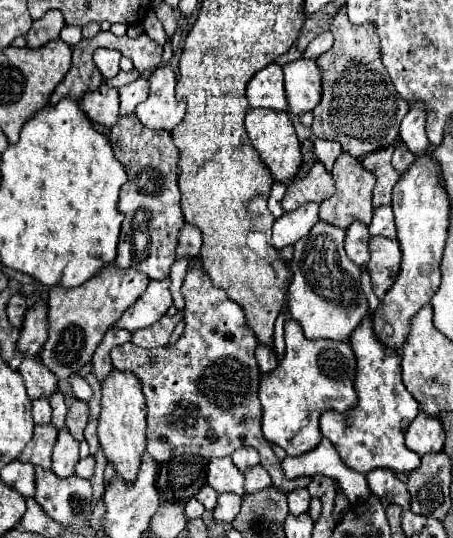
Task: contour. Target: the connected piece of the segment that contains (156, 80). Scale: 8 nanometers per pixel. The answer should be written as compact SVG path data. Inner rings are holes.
M168 65L152 71L148 77L150 95L136 107L136 117L152 129L172 131L184 117L184 101L176 99L176 75Z

